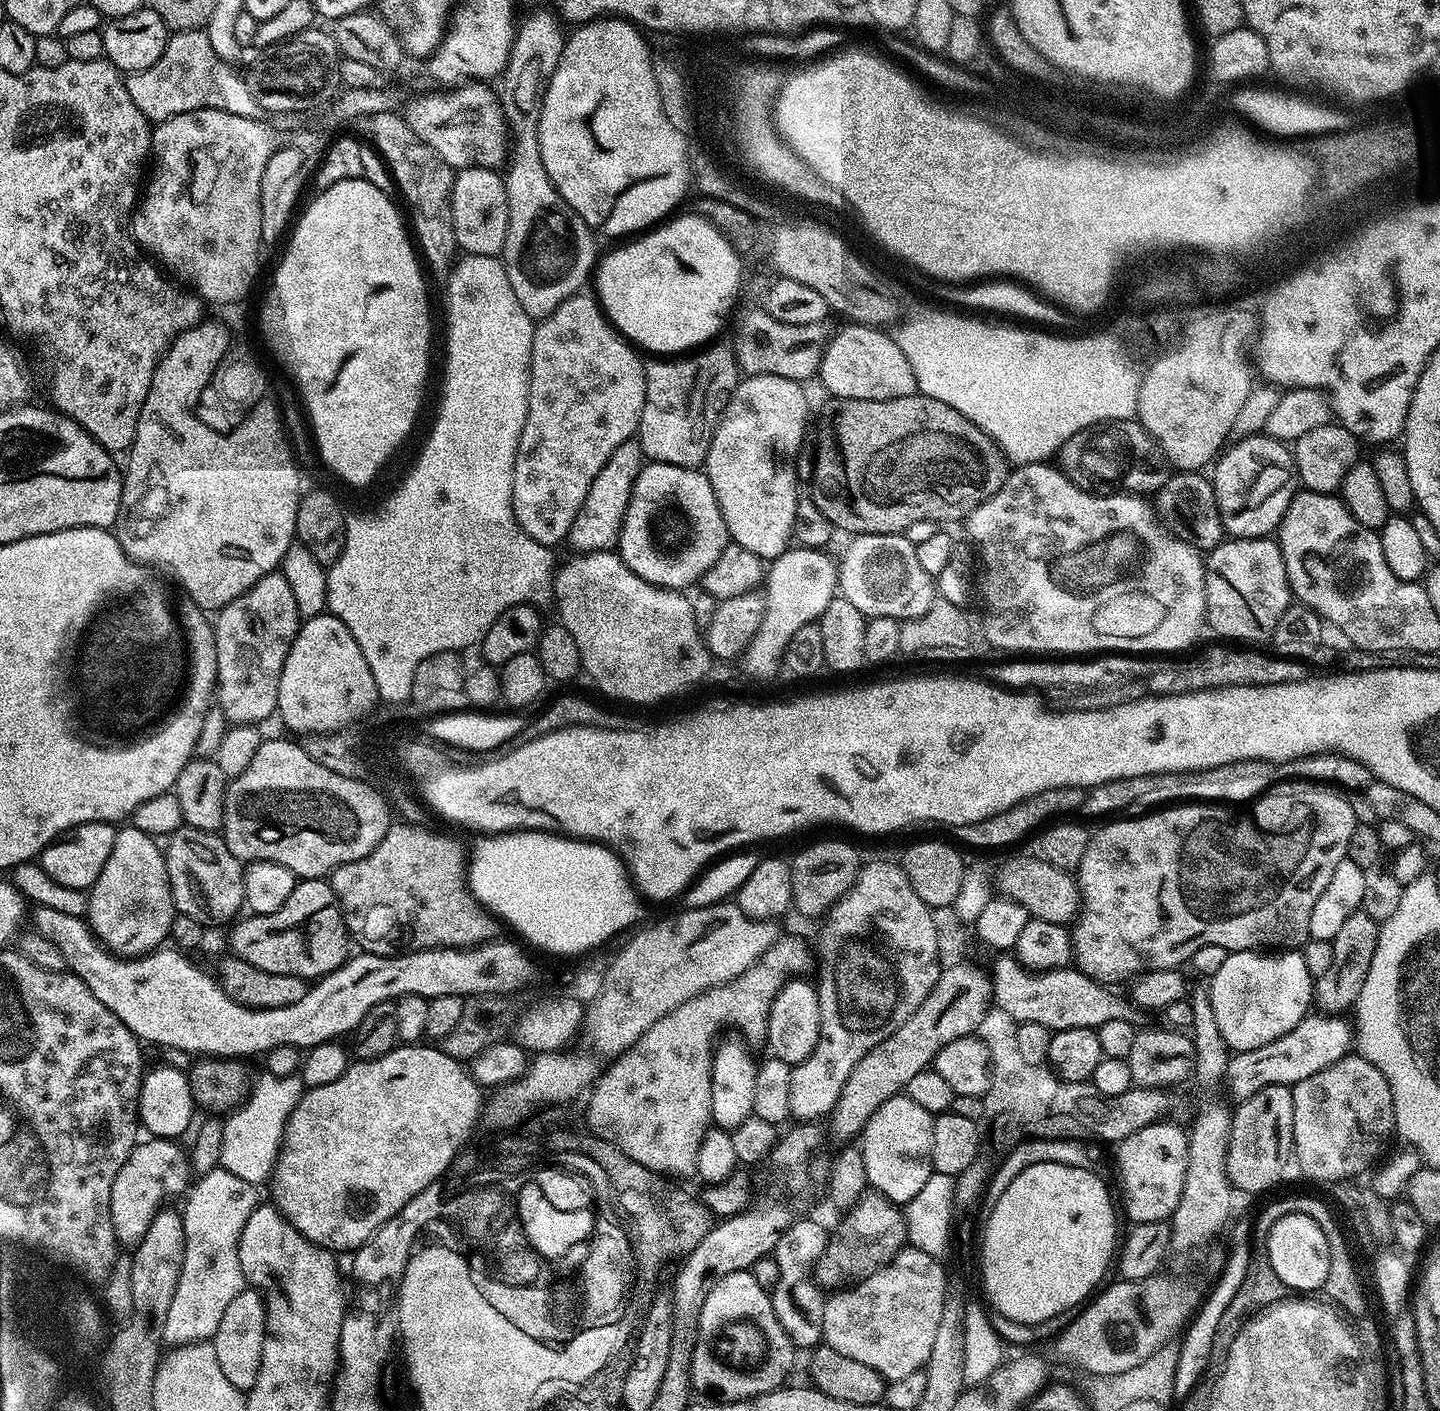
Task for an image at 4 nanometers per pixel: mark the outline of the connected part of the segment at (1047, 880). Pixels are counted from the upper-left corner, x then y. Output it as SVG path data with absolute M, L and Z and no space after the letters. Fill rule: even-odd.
M1025 854L1021 860L1012 860L998 872L998 888L1008 899L1018 902L1028 911L1029 917L1042 922L1054 922L1071 925L1080 915L1082 901L1080 886L1071 871L1050 866L1050 862L1037 860L1031 854Z

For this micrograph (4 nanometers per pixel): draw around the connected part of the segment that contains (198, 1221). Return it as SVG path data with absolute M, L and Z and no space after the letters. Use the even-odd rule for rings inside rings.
M221 1166L203 1173L200 1181L191 1190L186 1206L182 1208L184 1217L182 1274L179 1275L178 1289L174 1292L174 1299L170 1304L166 1324L163 1327L163 1340L167 1347L187 1347L211 1341L222 1322L223 1315L226 1314L227 1306L230 1306L234 1298L246 1287L241 1262L238 1259L238 1246L247 1219L259 1205L258 1192L259 1189L254 1184L242 1180L236 1173Z

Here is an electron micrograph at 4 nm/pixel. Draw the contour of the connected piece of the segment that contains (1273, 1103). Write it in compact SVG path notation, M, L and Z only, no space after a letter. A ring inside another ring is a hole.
M1275 1084L1258 1090L1250 1098L1239 1101L1232 1114L1226 1168L1233 1189L1240 1192L1264 1192L1280 1180L1284 1159L1293 1151L1294 1098L1289 1085Z

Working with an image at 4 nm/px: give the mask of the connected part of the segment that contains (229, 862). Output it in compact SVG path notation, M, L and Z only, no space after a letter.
M181 826L166 840L164 853L168 881L172 891L172 901L176 903L176 911L179 915L194 918L205 926L211 924L224 924L237 919L239 908L245 907L244 903L244 869L245 865L224 844L223 835L216 832L203 832L197 828Z

